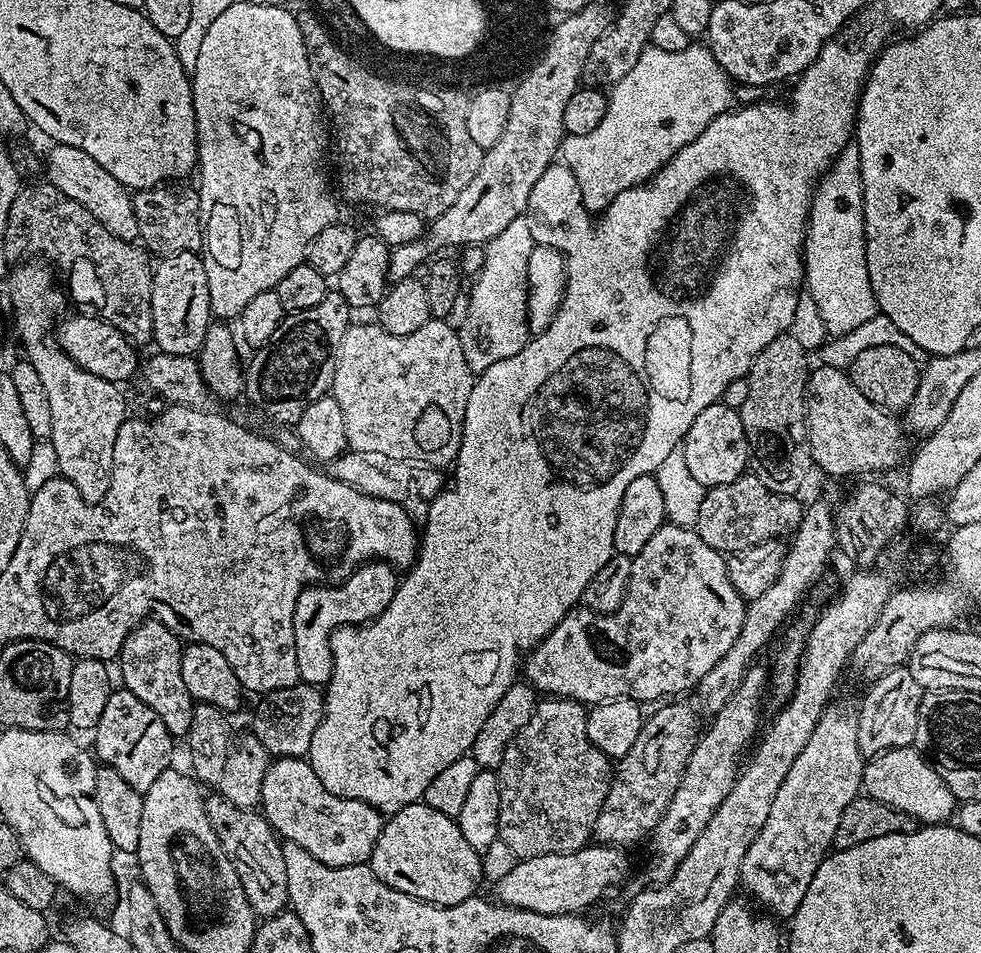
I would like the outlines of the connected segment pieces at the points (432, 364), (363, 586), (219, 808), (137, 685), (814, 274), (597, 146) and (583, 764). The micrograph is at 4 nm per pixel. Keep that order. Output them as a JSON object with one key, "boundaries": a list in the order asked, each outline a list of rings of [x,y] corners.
{"boundaries":[[[[433,318],[422,330],[401,336],[390,334],[378,322],[348,325],[342,346],[338,346],[330,394],[342,410],[351,451],[386,454],[391,460],[423,462],[428,466],[451,465],[455,461],[474,373],[466,362],[466,354],[462,354],[459,331],[448,323],[447,319]]],[[[371,559],[343,578],[341,584],[305,588],[294,606],[294,654],[298,674],[305,684],[327,685],[332,677],[332,632],[347,624],[366,624],[378,618],[390,606],[390,598],[394,598],[398,572],[385,561]]],[[[213,794],[205,799],[205,808],[207,816],[210,818],[211,828],[218,838],[219,845],[222,846],[223,852],[230,862],[235,866],[235,872],[242,882],[243,893],[246,894],[247,901],[257,914],[259,919],[265,920],[287,909],[289,886],[286,883],[286,860],[282,855],[283,843],[279,836],[276,835],[274,828],[270,827],[265,817],[254,811],[234,806],[224,797]]],[[[149,618],[132,629],[132,633],[124,639],[118,657],[123,687],[134,694],[134,698],[146,702],[146,706],[162,718],[162,726],[166,726],[174,738],[187,737],[194,707],[190,690],[186,690],[186,682],[182,678],[181,651],[180,637],[175,636],[162,621]]],[[[856,143],[833,159],[829,169],[820,177],[813,193],[808,213],[808,231],[804,234],[804,284],[821,312],[827,331],[839,334],[854,330],[878,315],[876,295],[870,286],[870,270],[866,266],[864,245],[864,187],[860,174],[860,155]]],[[[689,43],[686,50],[658,50],[651,46],[644,49],[644,53],[634,62],[630,74],[622,78],[611,89],[608,96],[608,109],[606,118],[590,130],[590,134],[581,136],[565,135],[562,145],[562,160],[574,174],[578,182],[578,190],[585,208],[593,214],[603,212],[622,190],[630,190],[639,184],[645,184],[651,176],[661,172],[714,118],[718,118],[724,112],[729,111],[734,104],[734,88],[730,83],[730,77],[718,66],[718,62],[712,57],[712,51],[703,43]]],[[[567,697],[543,699],[537,703],[535,712],[530,716],[529,722],[522,726],[522,730],[514,736],[503,754],[502,762],[496,769],[499,778],[498,838],[504,841],[506,846],[510,847],[510,850],[514,852],[517,859],[529,860],[530,858],[541,857],[543,854],[576,852],[578,849],[585,847],[591,839],[593,826],[597,822],[602,805],[604,805],[606,794],[609,793],[609,786],[612,785],[614,766],[611,758],[589,740],[587,735],[587,713],[585,705],[578,703],[576,700],[570,700]]]]}

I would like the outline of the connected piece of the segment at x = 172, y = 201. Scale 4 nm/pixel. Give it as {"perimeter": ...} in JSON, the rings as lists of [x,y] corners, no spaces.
{"perimeter":[[[157,186],[139,189],[132,197],[134,218],[138,222],[138,240],[157,257],[183,252],[199,253],[204,247],[204,226],[200,218],[200,193],[195,187]]]}

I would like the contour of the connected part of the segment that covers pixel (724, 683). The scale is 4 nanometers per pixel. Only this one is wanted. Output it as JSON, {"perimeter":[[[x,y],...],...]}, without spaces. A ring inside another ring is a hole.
{"perimeter":[[[816,500],[812,505],[809,503],[787,545],[788,554],[782,564],[782,574],[778,574],[778,582],[774,582],[774,586],[769,586],[758,598],[747,601],[742,630],[738,638],[734,638],[734,646],[726,650],[726,654],[718,658],[718,666],[714,666],[714,670],[710,670],[710,674],[700,680],[698,693],[700,692],[701,709],[704,707],[708,714],[714,714],[719,708],[726,706],[748,669],[759,657],[756,655],[775,638],[776,631],[783,626],[784,619],[795,610],[796,603],[804,596],[804,591],[819,578],[820,571],[828,564],[828,555],[832,548],[834,552],[836,547],[836,517],[833,505],[828,505],[824,500]]]}

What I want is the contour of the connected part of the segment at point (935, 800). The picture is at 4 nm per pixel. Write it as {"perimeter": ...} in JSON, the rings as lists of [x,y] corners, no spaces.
{"perimeter":[[[915,747],[895,748],[873,756],[864,765],[863,795],[882,802],[894,810],[902,810],[924,826],[942,824],[953,819],[958,808],[955,794],[932,769],[927,756]]]}

